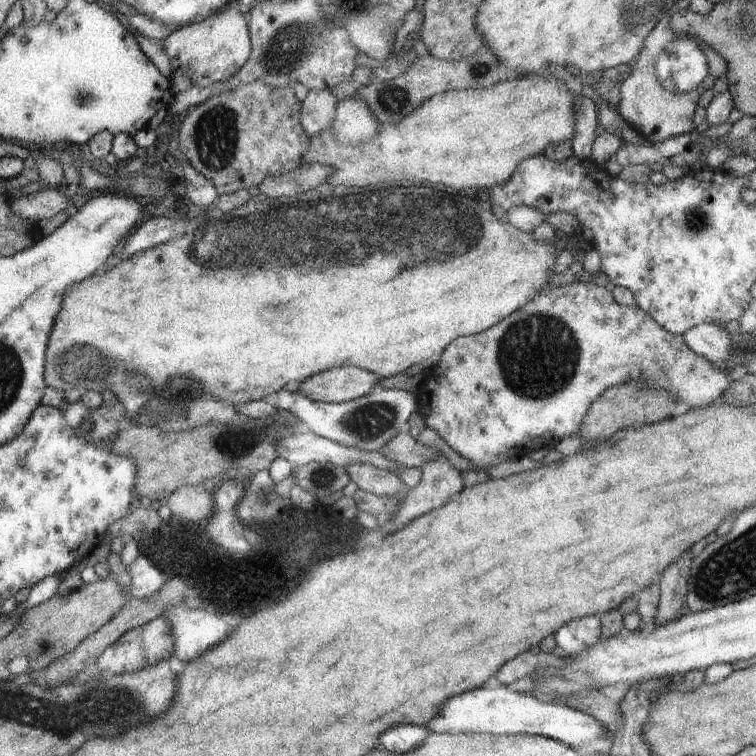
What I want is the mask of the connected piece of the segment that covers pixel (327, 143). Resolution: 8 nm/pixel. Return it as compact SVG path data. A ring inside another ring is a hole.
M551 72L519 76L515 80L497 83L491 88L453 89L432 96L432 99L426 100L398 124L382 124L377 136L367 144L348 147L336 143L329 128L325 129L311 138L310 149L305 153L301 165L319 163L331 167L333 176L328 183L334 187L365 186L365 190L373 190L374 186L406 186L406 180L414 180L454 186L460 190L476 186L481 192L485 192L508 182L523 159L542 155L551 144L572 141L575 134L577 96L570 92L564 81L556 79Z

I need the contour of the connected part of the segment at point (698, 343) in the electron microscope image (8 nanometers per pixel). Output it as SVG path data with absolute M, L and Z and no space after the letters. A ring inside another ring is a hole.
M709 322L694 326L682 336L690 350L710 363L726 363L733 354L731 334L717 324Z

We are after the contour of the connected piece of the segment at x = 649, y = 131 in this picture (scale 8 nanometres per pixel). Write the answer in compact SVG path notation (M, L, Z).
M670 16L664 18L646 38L642 51L632 63L633 68L630 76L622 83L620 88L621 100L615 108L624 119L624 122L649 145L656 145L672 137L691 133L694 126L693 117L699 106L701 95L705 90L712 89L721 75L729 73L726 60L710 46L707 46L704 42L699 42L699 47L705 52L709 63L709 76L693 92L684 95L666 93L656 81L655 59L663 48L676 38L675 33L669 28L669 23Z

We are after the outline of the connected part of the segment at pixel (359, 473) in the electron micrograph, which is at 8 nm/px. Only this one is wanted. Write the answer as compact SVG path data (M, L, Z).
M352 464L346 468L350 479L365 492L380 497L396 497L408 490L394 473L382 471L369 465Z

